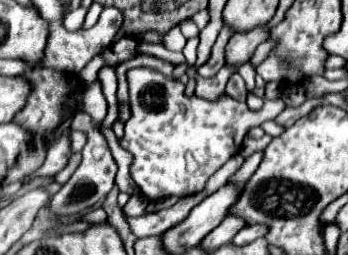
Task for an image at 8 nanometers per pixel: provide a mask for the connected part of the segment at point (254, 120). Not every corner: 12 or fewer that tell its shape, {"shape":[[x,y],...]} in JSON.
{"shape":[[127,79],[119,143],[149,201],[203,191],[245,135],[285,109]]}

